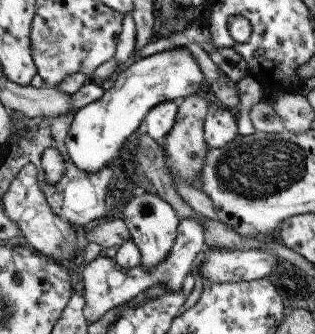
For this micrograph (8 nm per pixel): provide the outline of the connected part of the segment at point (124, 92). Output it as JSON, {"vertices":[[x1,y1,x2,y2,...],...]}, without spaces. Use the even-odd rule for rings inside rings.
{"vertices":[[186,46,130,61,120,68,113,85,101,98,76,111,64,141,70,161,79,171,88,174,102,170,117,157,127,137,144,123,149,110,159,103,173,102,177,97,186,98,196,94,203,85,208,85,205,74]]}

